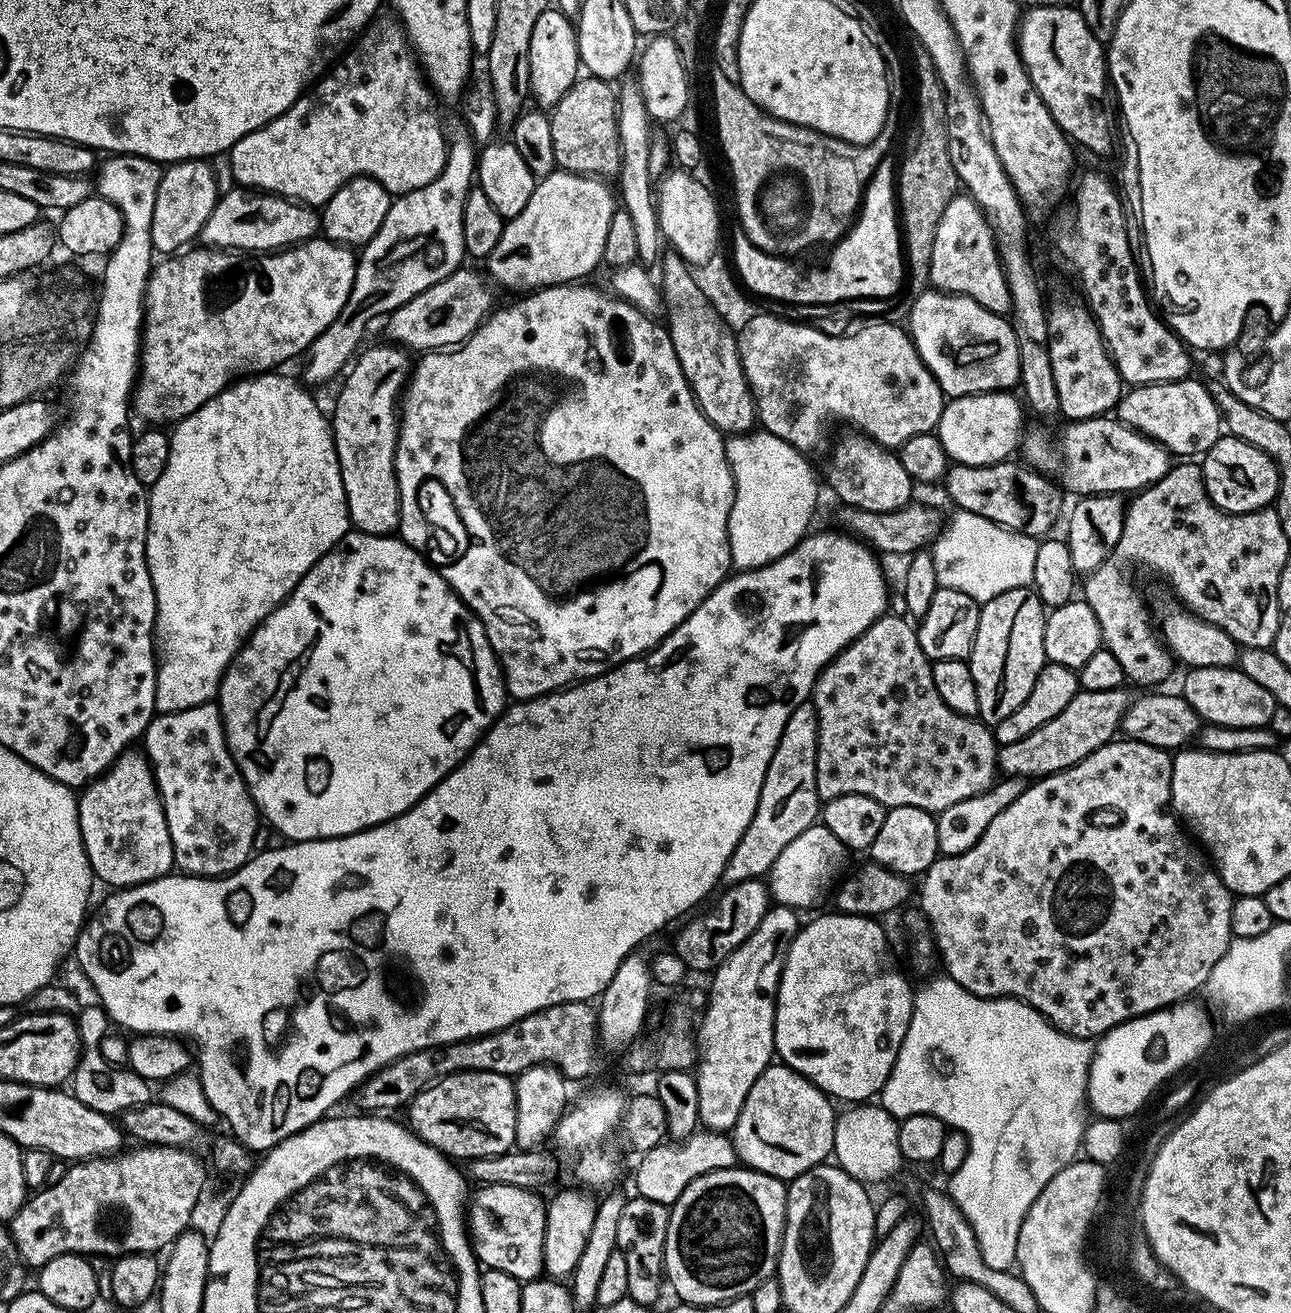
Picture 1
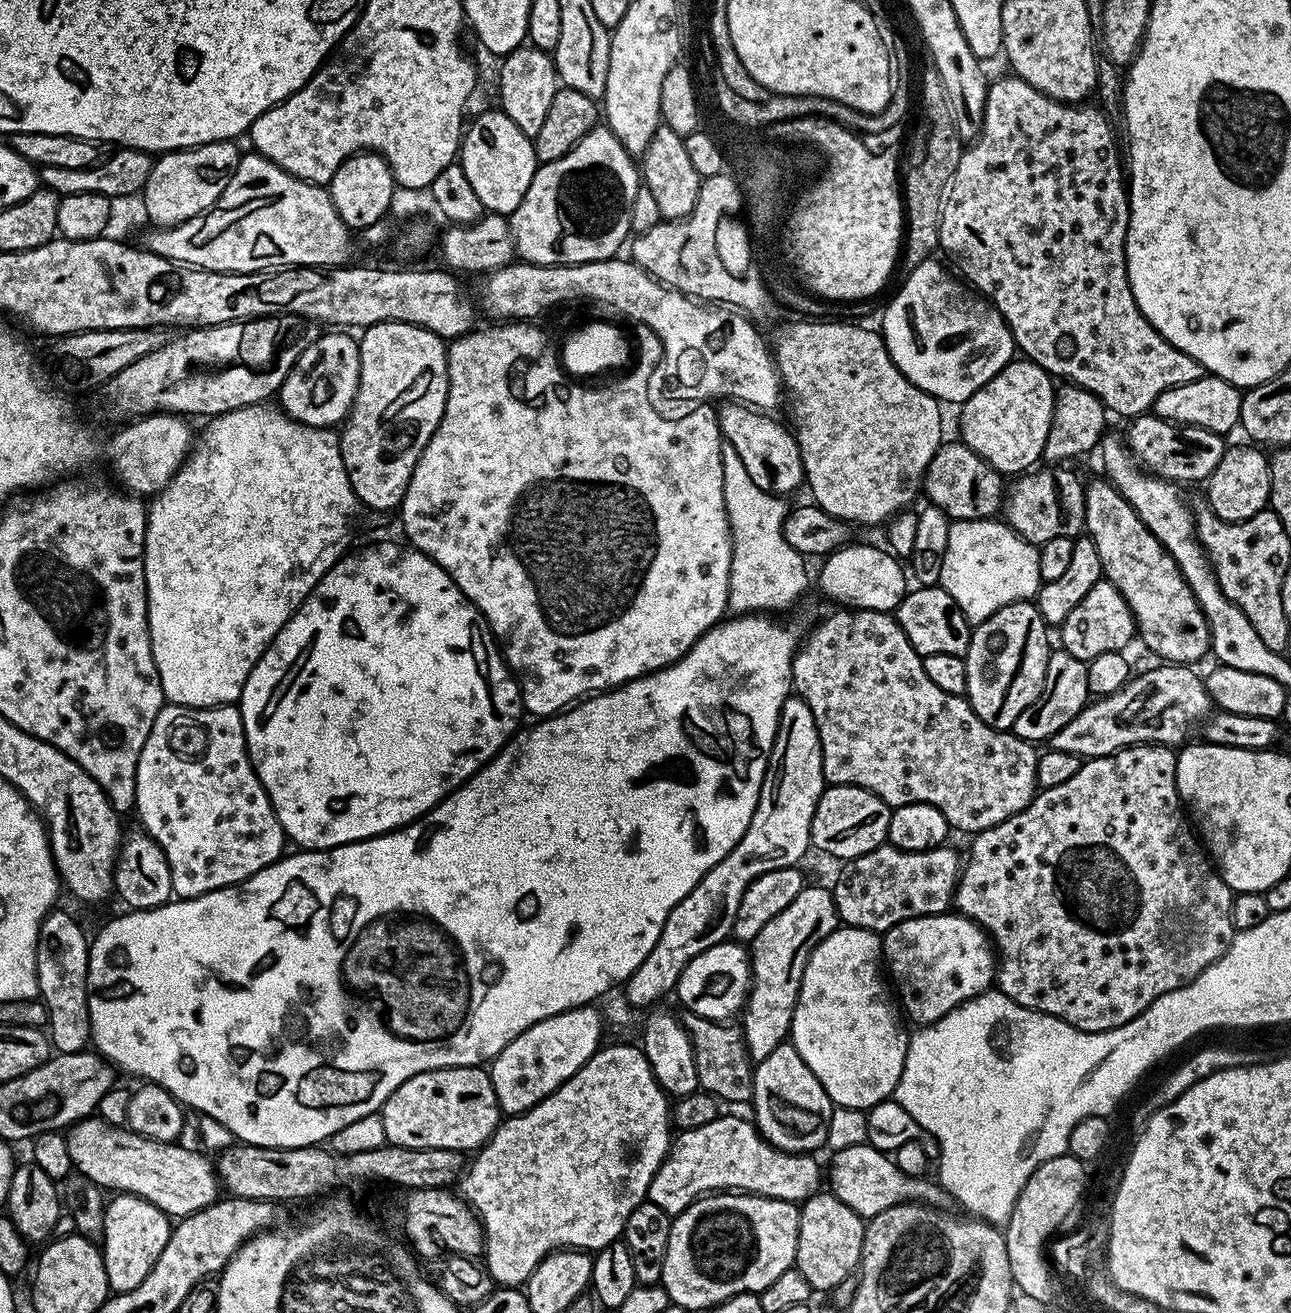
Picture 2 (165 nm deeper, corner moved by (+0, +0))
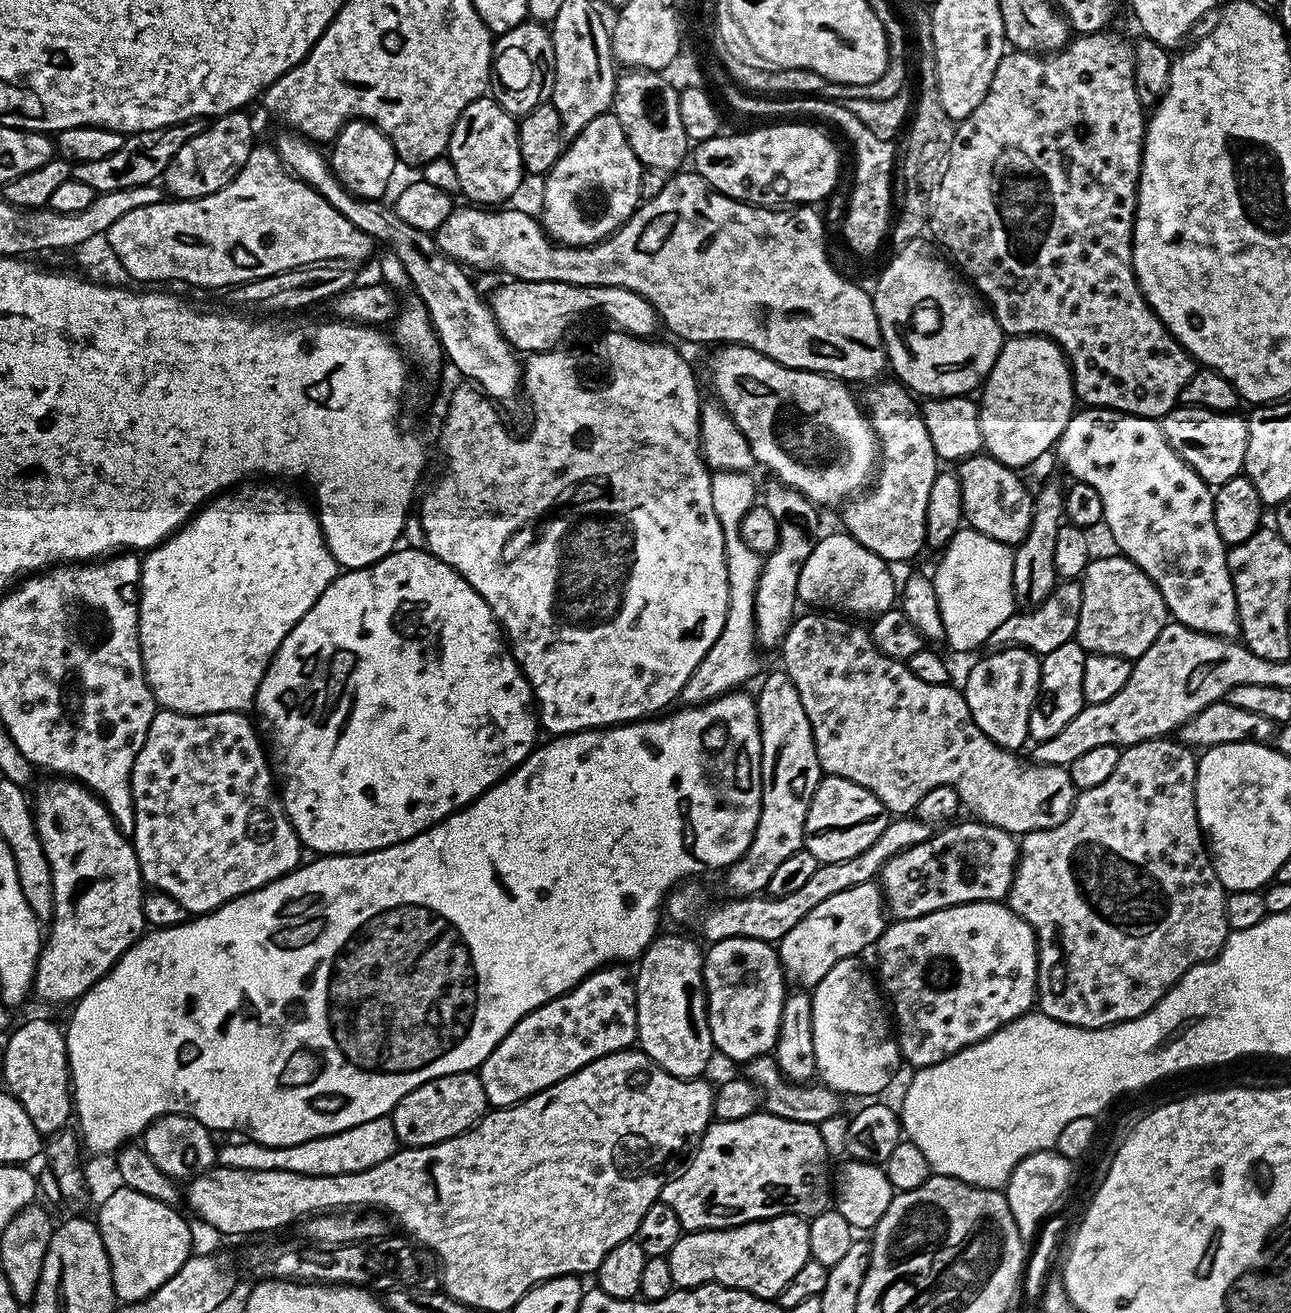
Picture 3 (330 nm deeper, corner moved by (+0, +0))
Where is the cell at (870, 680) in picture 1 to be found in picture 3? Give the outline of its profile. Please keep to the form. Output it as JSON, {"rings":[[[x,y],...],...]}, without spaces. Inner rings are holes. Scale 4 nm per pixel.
{"rings":[[[836,614],[816,615],[820,616],[797,615],[788,627],[788,632],[784,635],[778,651],[780,651],[781,658],[784,659],[782,670],[788,675],[790,682],[794,682],[794,686],[798,690],[798,698],[802,698],[806,718],[812,727],[812,737],[814,738],[821,773],[846,778],[850,782],[870,790],[870,794],[874,794],[874,798],[878,798],[878,802],[886,805],[889,813],[892,814],[915,813],[918,802],[922,802],[922,798],[926,798],[926,794],[930,794],[930,790],[934,790],[938,786],[951,786],[958,794],[961,805],[965,809],[969,808],[972,811],[969,813],[975,819],[980,820],[983,824],[998,826],[1013,834],[1023,834],[1034,830],[1050,830],[1054,826],[1062,826],[1062,822],[1066,822],[1066,818],[1070,818],[1070,810],[1076,801],[1078,789],[1076,783],[1070,778],[1067,767],[1058,764],[1037,764],[1029,762],[1027,759],[1025,759],[1026,761],[1019,760],[1016,757],[1019,755],[1015,751],[998,746],[993,740],[986,738],[986,734],[982,734],[982,730],[978,730],[978,726],[970,714],[970,706],[959,687],[952,688],[951,683],[931,684],[930,682],[922,682],[922,678],[918,678],[918,674],[914,674],[908,669],[905,661],[895,660],[886,654],[882,654],[882,650],[878,650],[878,646],[873,642],[871,631],[867,627],[859,628],[858,625],[851,624],[851,619],[841,618]]]}

